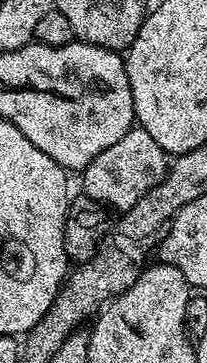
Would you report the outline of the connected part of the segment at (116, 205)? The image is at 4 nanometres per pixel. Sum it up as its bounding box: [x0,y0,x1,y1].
[81,128,167,212]

